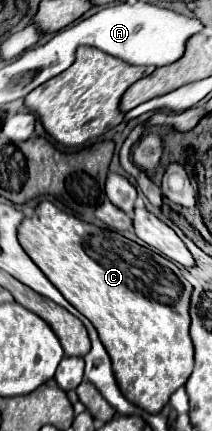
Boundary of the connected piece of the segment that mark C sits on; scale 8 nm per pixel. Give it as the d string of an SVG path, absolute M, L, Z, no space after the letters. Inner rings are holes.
M48 200L40 202L36 214L20 224L18 240L24 252L62 292L62 296L94 324L112 360L116 382L126 400L134 402L138 408L150 414L158 414L170 400L172 392L186 384L194 366L194 348L188 334L188 302L192 294L192 284L182 276L178 266L166 256L140 246L114 230L86 224L76 216L58 210Z

